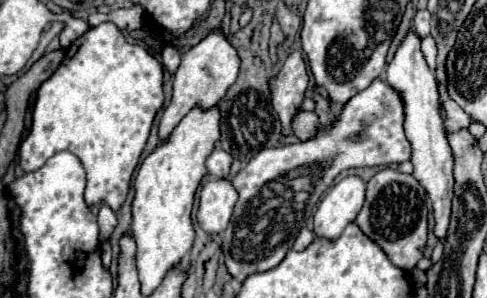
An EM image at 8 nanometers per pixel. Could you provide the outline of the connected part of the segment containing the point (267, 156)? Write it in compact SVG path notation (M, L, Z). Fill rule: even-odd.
M376 79L368 89L354 95L342 109L334 127L320 127L316 139L262 149L250 163L232 179L238 191L238 201L224 233L222 253L228 273L244 281L252 273L274 269L286 253L306 219L314 213L322 193L332 179L352 167L390 165L410 159L410 143L404 137L404 107L400 95L382 79Z

